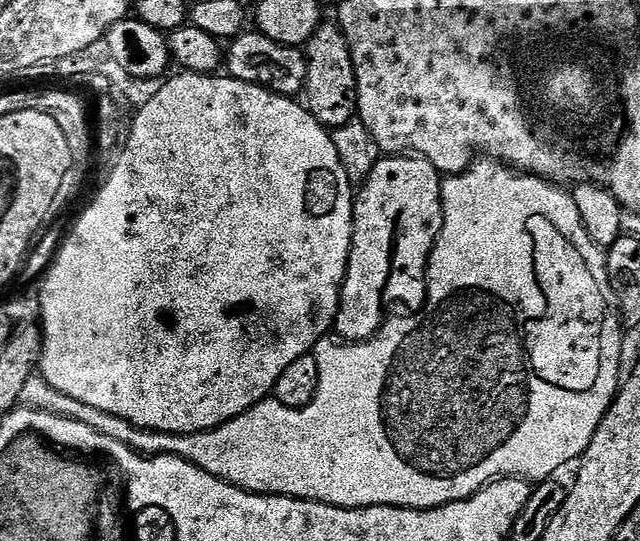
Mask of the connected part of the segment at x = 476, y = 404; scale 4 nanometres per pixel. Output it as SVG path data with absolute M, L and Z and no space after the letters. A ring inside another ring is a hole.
M482 157L459 175L442 180L442 228L430 254L430 265L426 269L426 306L417 313L398 313L387 318L373 339L363 339L361 343L322 338L312 352L316 365L320 365L320 381L314 400L308 406L286 407L277 399L267 397L240 417L216 429L201 431L195 435L173 435L145 431L133 427L122 417L112 417L112 413L92 409L92 405L76 401L76 397L68 397L68 393L52 389L52 385L48 385L41 373L30 375L28 381L24 381L21 402L44 413L80 421L96 433L112 437L112 441L120 441L120 445L126 445L139 455L175 455L204 469L204 473L230 483L242 491L253 491L255 495L290 495L293 499L308 499L333 507L411 507L417 511L427 511L429 507L443 507L461 499L471 498L495 479L517 477L527 481L546 481L557 476L554 474L561 467L581 460L600 421L614 402L620 386L620 376L623 374L624 328L617 310L604 290L609 288L609 285L610 278L606 272L603 248L598 247L588 237L580 221L580 209L576 209L573 194L548 179L539 179L537 175L516 171L497 159Z

